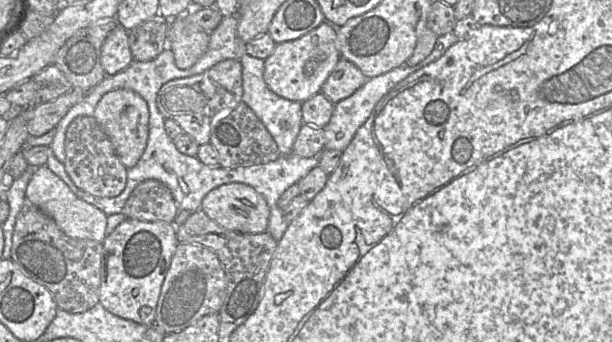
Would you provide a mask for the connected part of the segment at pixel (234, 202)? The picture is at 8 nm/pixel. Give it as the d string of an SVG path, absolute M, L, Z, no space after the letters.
M230 183L210 191L203 199L200 208L209 218L220 226L242 234L267 232L270 208L263 195L242 183Z

